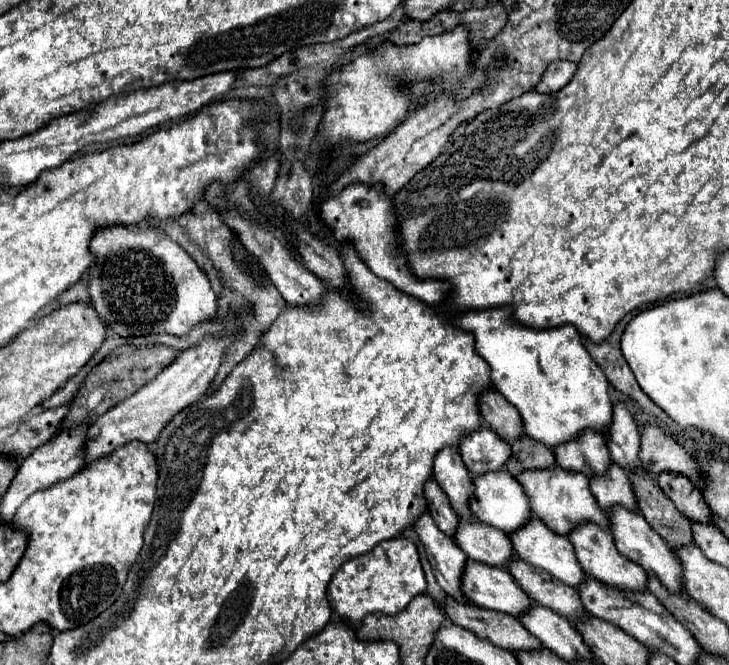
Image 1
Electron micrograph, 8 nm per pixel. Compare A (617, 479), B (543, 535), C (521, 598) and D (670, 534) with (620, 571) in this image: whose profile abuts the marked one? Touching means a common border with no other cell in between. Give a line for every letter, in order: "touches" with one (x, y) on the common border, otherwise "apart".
A: apart
B: touches (576, 556)
C: apart
D: apart

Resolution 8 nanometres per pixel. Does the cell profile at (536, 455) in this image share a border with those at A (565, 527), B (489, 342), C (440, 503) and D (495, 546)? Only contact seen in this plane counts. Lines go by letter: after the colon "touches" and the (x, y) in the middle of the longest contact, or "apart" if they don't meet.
A: touches (534, 469)
B: touches (537, 441)
C: apart
D: apart

